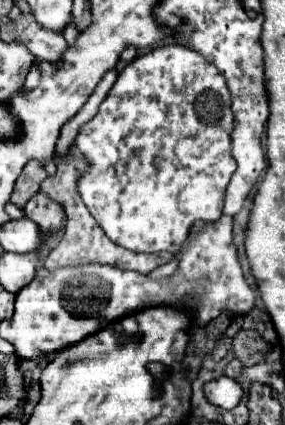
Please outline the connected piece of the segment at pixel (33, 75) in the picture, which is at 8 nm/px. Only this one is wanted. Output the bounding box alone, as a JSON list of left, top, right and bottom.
[24,60,40,91]

